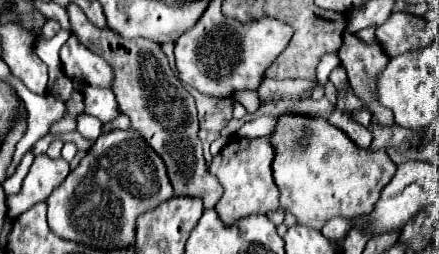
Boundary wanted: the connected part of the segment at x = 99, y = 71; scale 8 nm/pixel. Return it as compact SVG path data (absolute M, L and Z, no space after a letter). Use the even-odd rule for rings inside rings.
M72 34L66 44L60 49L60 60L62 60L62 70L66 76L84 76L90 86L100 86L100 88L110 88L112 84L112 68L80 44L76 36Z

